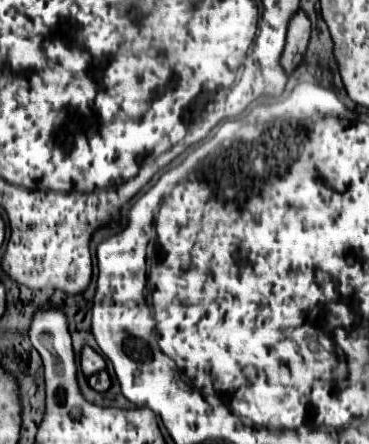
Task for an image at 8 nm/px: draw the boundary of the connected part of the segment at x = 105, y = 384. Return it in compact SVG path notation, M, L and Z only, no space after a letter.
M102 370L102 372L98 372L98 374L92 374L90 378L88 378L88 384L94 388L94 390L98 390L98 392L104 392L104 390L108 390L110 388L110 376L108 376L108 372L106 370Z

